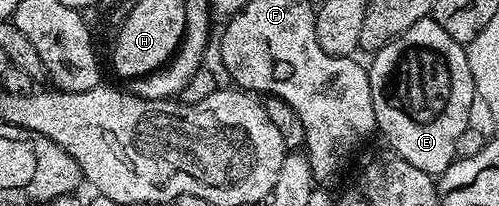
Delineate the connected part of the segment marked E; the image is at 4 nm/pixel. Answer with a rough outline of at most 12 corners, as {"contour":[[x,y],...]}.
{"contour":[[436,20],[367,69],[379,135],[433,178],[477,99]]}

